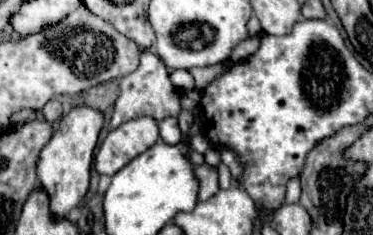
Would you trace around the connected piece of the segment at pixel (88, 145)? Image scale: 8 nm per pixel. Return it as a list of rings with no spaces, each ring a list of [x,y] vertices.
[[[75,107],[59,123],[51,141],[39,153],[37,179],[49,195],[49,209],[53,219],[65,219],[73,207],[77,207],[89,189],[89,169],[93,161],[93,149],[99,139],[103,115],[91,107]]]

